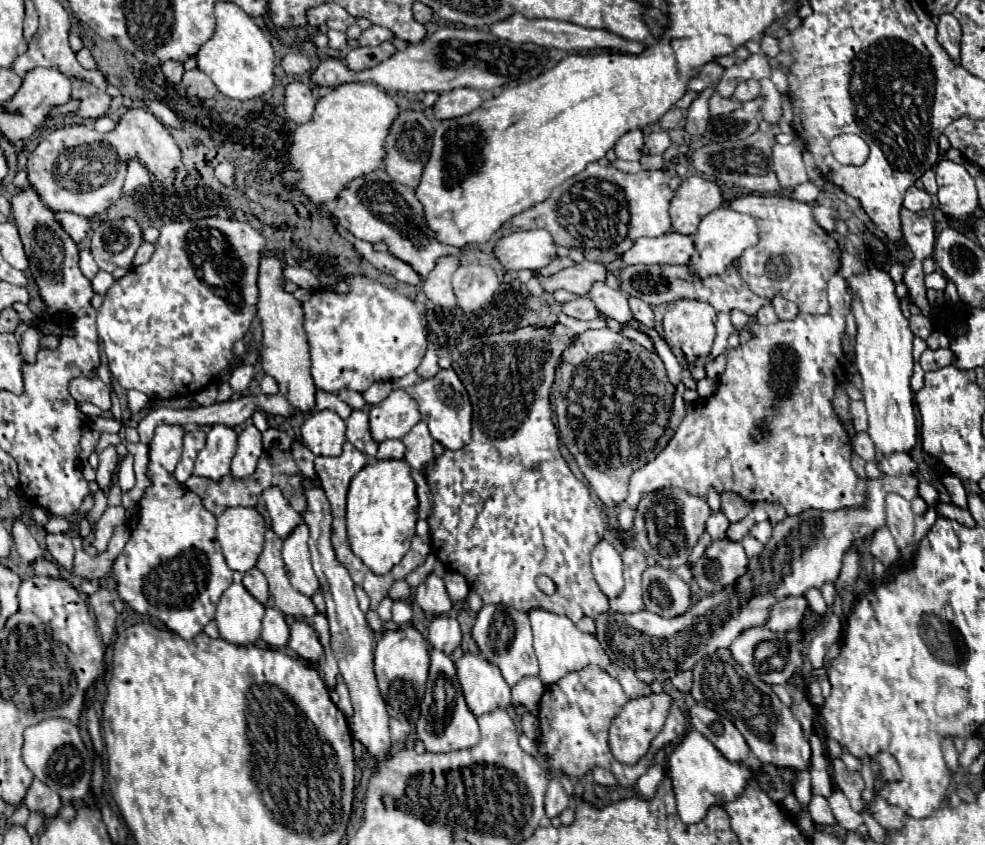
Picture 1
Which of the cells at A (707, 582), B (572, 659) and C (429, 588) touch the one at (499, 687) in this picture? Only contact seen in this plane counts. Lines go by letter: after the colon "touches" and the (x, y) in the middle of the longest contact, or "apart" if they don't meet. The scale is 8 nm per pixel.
A: apart
B: apart
C: apart

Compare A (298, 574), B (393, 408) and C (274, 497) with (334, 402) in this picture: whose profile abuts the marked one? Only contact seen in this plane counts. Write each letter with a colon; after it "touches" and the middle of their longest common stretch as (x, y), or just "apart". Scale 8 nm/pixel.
A: apart
B: apart
C: apart

